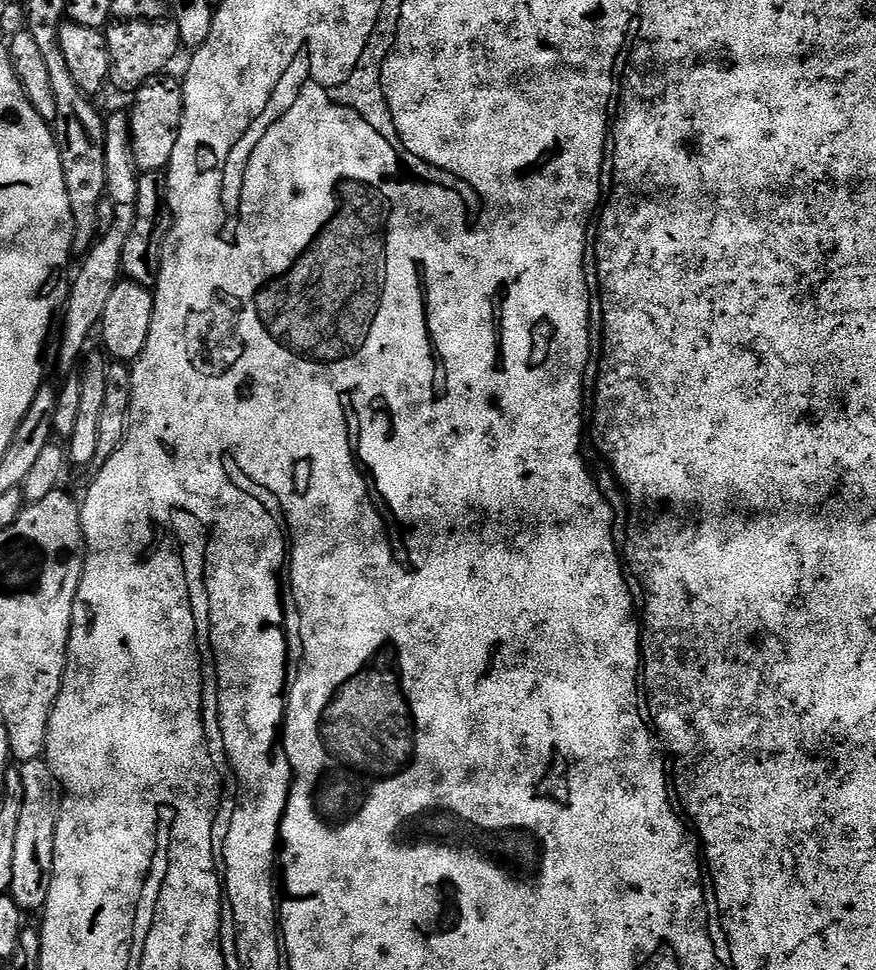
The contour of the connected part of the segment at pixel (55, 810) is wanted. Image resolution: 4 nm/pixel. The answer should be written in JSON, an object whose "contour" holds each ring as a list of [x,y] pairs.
{"contour":[[[47,759],[26,760],[19,765],[24,801],[18,818],[18,838],[14,841],[14,878],[10,894],[25,913],[39,913],[50,894],[50,878],[54,870],[54,834],[60,817],[62,789],[60,780]]]}

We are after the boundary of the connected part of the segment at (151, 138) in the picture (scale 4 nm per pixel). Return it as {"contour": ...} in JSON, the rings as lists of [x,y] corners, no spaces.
{"contour":[[[164,79],[150,80],[137,88],[130,109],[132,149],[136,167],[141,173],[164,172],[174,154],[174,146],[178,146],[178,134],[184,113],[184,90],[179,79]]]}

